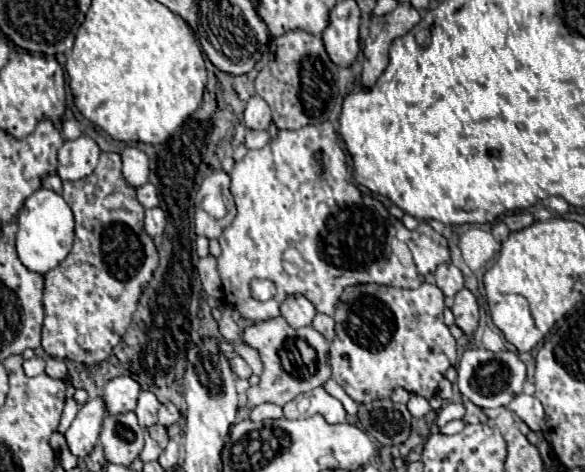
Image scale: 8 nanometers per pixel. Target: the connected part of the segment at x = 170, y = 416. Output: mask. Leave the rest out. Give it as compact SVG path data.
M172 403L160 405L160 411L158 411L158 421L160 421L160 425L170 427L170 425L178 423L178 419L180 419L180 411L178 411Z

